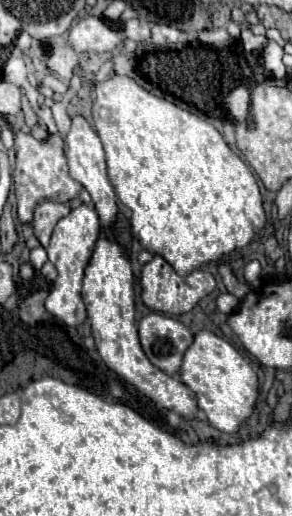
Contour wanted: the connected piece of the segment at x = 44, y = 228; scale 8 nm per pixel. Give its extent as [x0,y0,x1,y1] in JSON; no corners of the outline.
[32,201,70,247]

